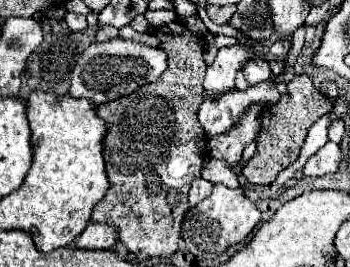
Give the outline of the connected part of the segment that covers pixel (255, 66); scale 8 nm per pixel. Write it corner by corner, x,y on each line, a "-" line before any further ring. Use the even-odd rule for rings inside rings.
253,58
253,60
249,60
245,66
243,66
243,74
245,74
245,78
247,78
247,82
253,86
253,84
257,84
257,82
265,82
265,80
269,80
273,74
271,74
271,68
269,68
269,64
267,64
267,60
263,60
263,58

